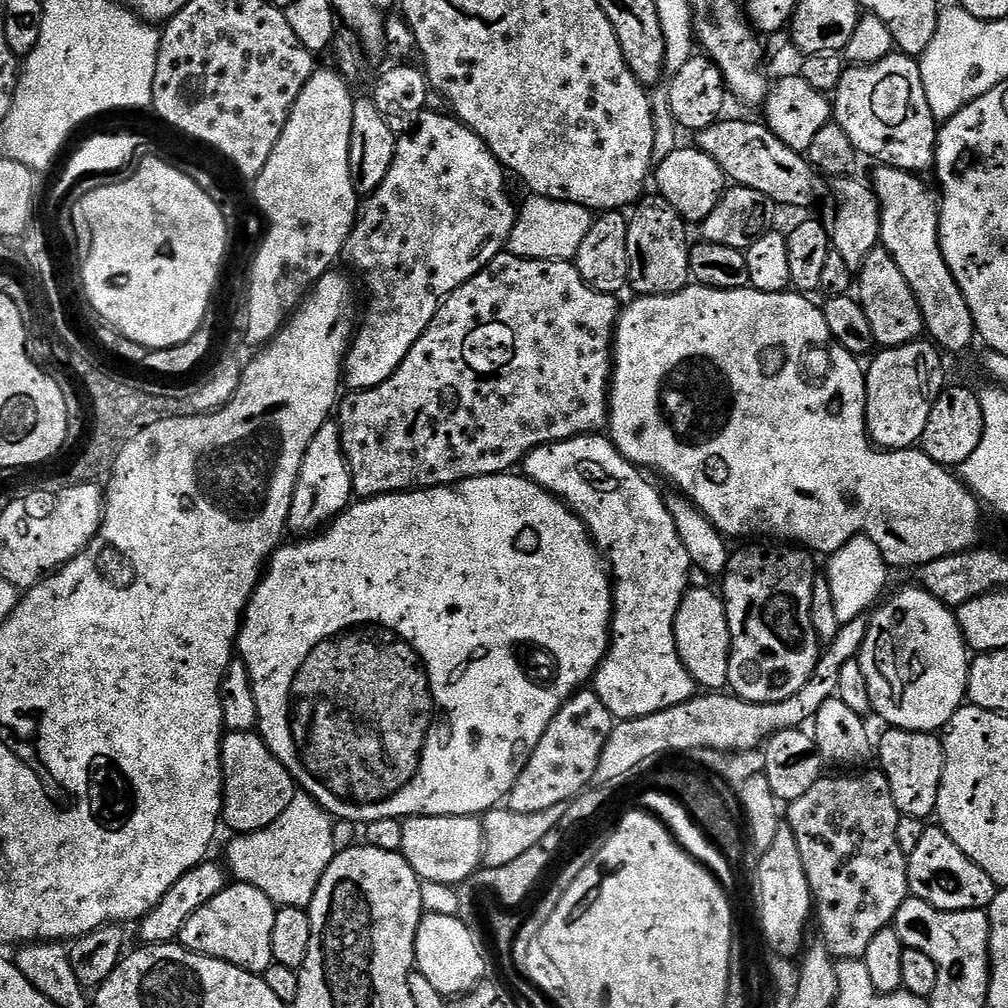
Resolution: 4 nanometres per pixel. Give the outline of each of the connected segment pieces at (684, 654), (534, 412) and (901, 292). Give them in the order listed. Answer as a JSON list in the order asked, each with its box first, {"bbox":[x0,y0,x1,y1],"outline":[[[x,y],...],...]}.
[{"bbox":[674,587,732,690],"outline":[[[689,587],[678,606],[674,622],[676,648],[686,670],[704,690],[724,690],[728,688],[728,663],[732,639],[728,629],[728,619],[723,599],[708,588]]]},{"bbox":[338,250,618,498],"outline":[[[507,250],[501,252],[499,256],[495,256],[483,270],[478,274],[474,274],[474,278],[470,278],[461,288],[451,292],[440,303],[440,309],[434,314],[434,318],[430,322],[428,329],[422,334],[422,338],[418,338],[418,342],[414,342],[414,346],[410,350],[410,354],[406,354],[402,366],[398,366],[398,370],[394,370],[394,374],[390,378],[386,378],[386,382],[382,382],[373,388],[357,391],[355,394],[352,394],[352,397],[348,401],[345,399],[339,405],[338,416],[340,412],[340,417],[338,417],[338,423],[340,425],[340,441],[344,444],[344,455],[348,458],[348,469],[352,475],[353,493],[357,497],[367,498],[369,496],[384,496],[388,492],[410,492],[418,488],[442,488],[445,484],[457,484],[459,480],[469,480],[475,476],[498,476],[515,469],[512,467],[515,464],[517,467],[524,457],[538,446],[562,442],[563,440],[572,440],[575,436],[587,436],[599,433],[603,429],[600,427],[603,424],[605,427],[610,420],[610,381],[614,367],[614,337],[616,335],[616,321],[618,319],[618,304],[616,308],[616,300],[617,297],[611,292],[599,292],[591,288],[578,274],[575,263],[566,260],[528,260],[525,256],[513,256]]]},{"bbox":[858,246,925,349],"outline":[[[882,246],[869,254],[858,269],[858,299],[862,310],[866,310],[866,319],[870,321],[870,330],[874,330],[876,344],[881,349],[893,348],[919,340],[925,335],[924,315],[906,282],[902,270],[894,258]]]}]

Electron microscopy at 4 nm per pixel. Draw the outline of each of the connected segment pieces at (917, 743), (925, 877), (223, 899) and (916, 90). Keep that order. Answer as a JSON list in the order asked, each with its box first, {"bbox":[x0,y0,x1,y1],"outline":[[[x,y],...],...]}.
[{"bbox":[878,727,944,821],"outline":[[[889,727],[887,731],[880,740],[878,768],[890,782],[894,806],[901,816],[927,821],[935,813],[942,782],[944,746],[941,737],[930,732],[911,732],[905,728]]]},{"bbox":[908,826,998,912],"outline":[[[939,826],[925,827],[922,838],[908,858],[908,891],[913,897],[943,912],[978,912],[987,909],[998,885],[984,873]]]},{"bbox":[178,882,278,974],"outline":[[[232,882],[200,909],[194,910],[181,929],[178,940],[192,952],[224,960],[247,972],[262,974],[271,964],[270,934],[274,930],[274,918],[278,908],[262,890],[249,884]]]},{"bbox":[834,50,938,174],"outline":[[[899,50],[873,64],[845,67],[841,80],[834,89],[834,122],[846,130],[857,153],[861,157],[869,156],[870,159],[877,160],[877,165],[924,174],[927,168],[929,171],[936,163],[938,121],[932,116],[930,102],[926,102],[926,86],[922,86],[920,61]]]}]

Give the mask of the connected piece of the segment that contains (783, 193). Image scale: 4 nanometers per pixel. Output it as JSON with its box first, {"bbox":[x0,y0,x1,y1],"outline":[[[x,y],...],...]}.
{"bbox":[695,118,818,208],"outline":[[[721,118],[715,124],[706,126],[702,131],[695,133],[695,147],[701,148],[706,154],[710,154],[710,158],[714,158],[714,162],[718,162],[718,166],[722,166],[725,177],[733,185],[749,187],[750,190],[756,190],[760,194],[764,194],[766,198],[770,198],[776,206],[789,204],[792,208],[808,208],[812,204],[812,199],[816,196],[816,180],[818,181],[818,173],[807,159],[801,153],[790,150],[790,146],[786,146],[786,142],[782,142],[776,135],[768,129],[767,123],[759,122],[755,124],[752,120],[728,120],[729,118]]]}

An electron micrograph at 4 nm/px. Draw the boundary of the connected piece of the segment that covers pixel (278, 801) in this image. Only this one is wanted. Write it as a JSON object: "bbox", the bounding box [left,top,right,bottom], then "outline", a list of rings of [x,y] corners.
{"bbox":[220,731,298,834],"outline":[[[255,731],[233,732],[225,735],[220,745],[220,765],[224,768],[224,807],[222,809],[222,820],[229,824],[236,834],[245,832],[257,832],[266,826],[270,826],[290,806],[292,799],[298,795],[298,785],[292,779],[291,774],[282,766],[282,762],[268,748],[264,737]]]}

